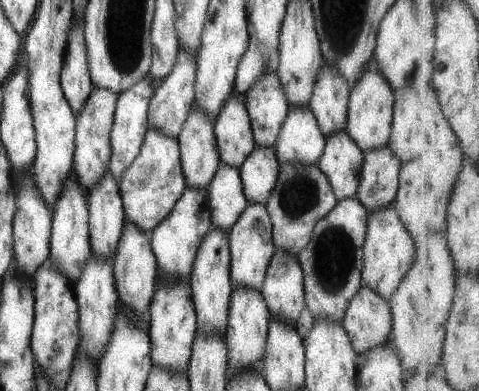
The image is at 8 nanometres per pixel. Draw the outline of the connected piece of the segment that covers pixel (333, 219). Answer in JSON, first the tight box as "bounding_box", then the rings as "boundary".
{"bounding_box":[297,197,367,323],"boundary":[[[353,197],[336,201],[333,209],[319,219],[311,239],[297,254],[301,267],[304,301],[312,319],[333,319],[340,323],[349,299],[362,286],[363,243],[367,233],[367,209]]]}

